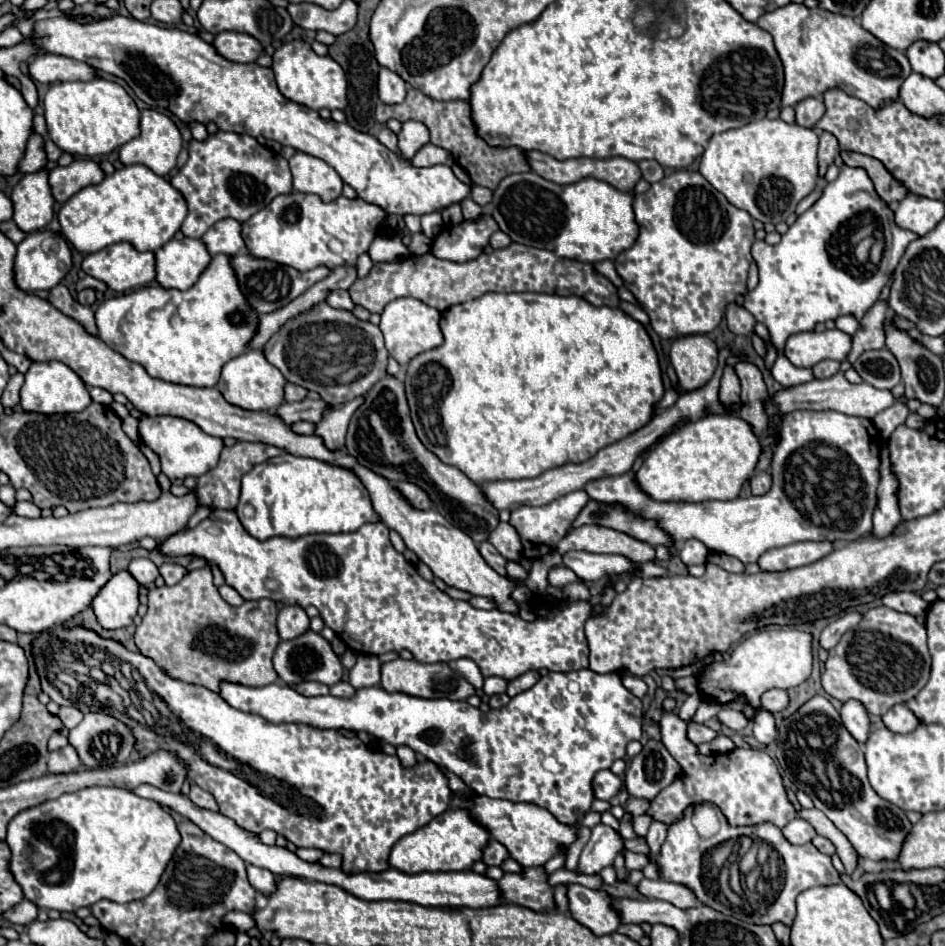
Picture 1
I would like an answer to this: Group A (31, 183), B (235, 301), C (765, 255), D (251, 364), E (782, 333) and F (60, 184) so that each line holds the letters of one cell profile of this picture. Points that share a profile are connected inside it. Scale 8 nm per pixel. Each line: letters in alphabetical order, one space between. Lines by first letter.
A
B
C E
D
F

